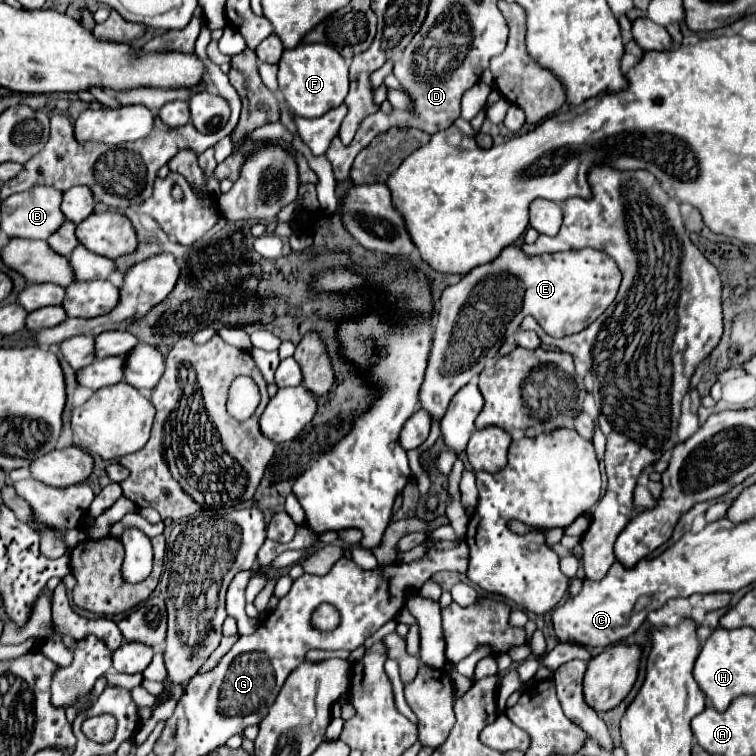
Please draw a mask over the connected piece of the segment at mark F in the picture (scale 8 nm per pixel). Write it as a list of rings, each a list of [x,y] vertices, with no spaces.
[[[300,43],[284,51],[278,63],[278,85],[292,113],[298,117],[322,117],[326,111],[344,103],[348,93],[348,65],[342,55],[322,43]]]

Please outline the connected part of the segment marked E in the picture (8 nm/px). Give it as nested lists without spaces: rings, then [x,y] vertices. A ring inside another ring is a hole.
[[[510,245],[494,261],[474,267],[456,285],[446,287],[440,297],[440,317],[434,331],[434,343],[428,357],[426,377],[420,387],[422,407],[432,415],[432,419],[440,419],[446,413],[450,399],[460,391],[460,387],[464,387],[472,377],[476,377],[484,369],[486,357],[494,355],[494,349],[506,337],[508,327],[512,327],[514,333],[526,315],[534,315],[540,327],[552,337],[566,337],[584,331],[614,301],[616,291],[620,287],[620,279],[622,275],[614,259],[594,249],[526,257],[518,247]]]

